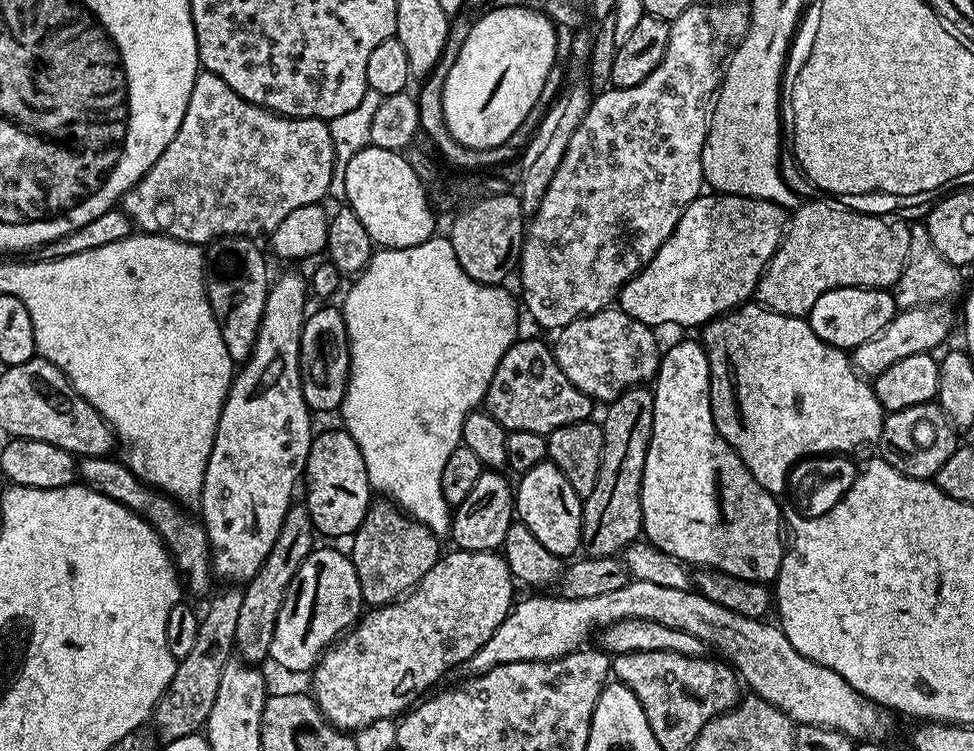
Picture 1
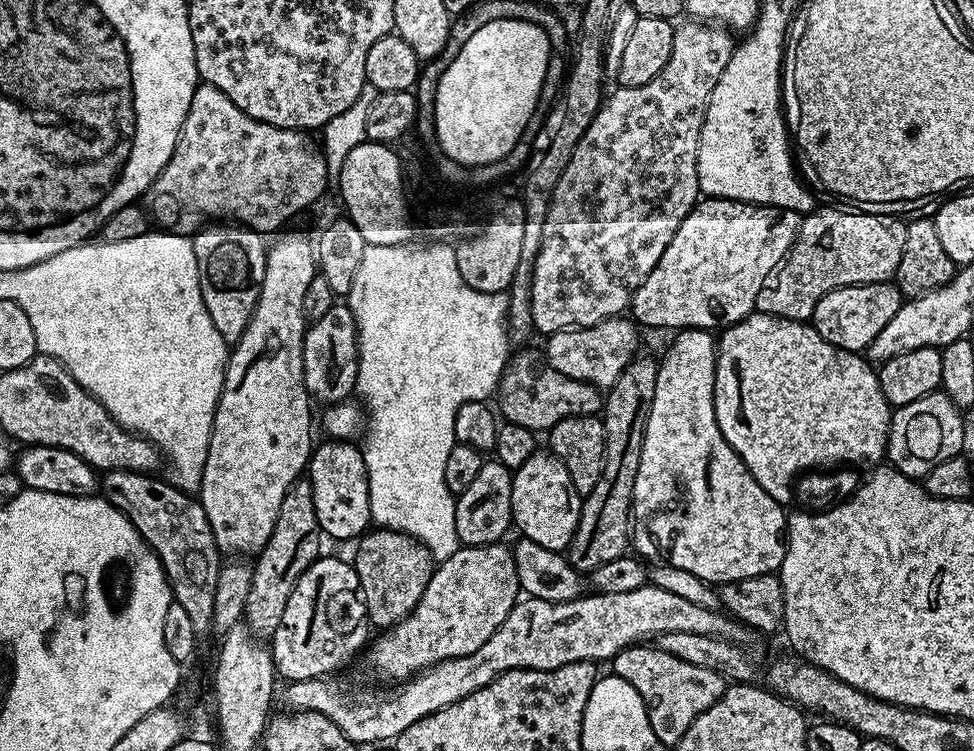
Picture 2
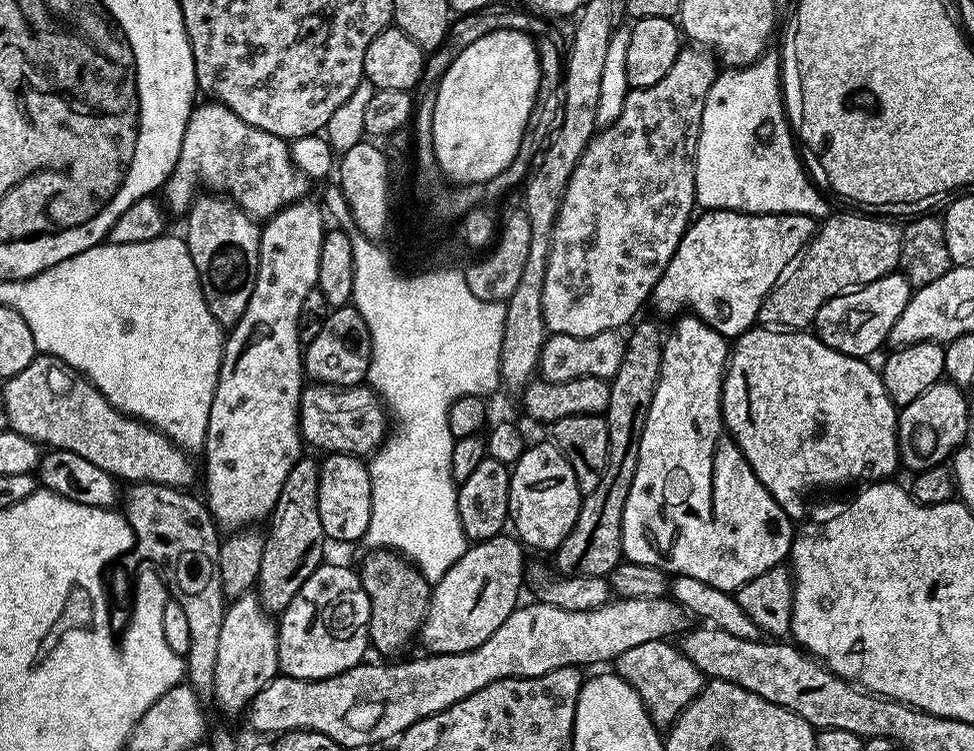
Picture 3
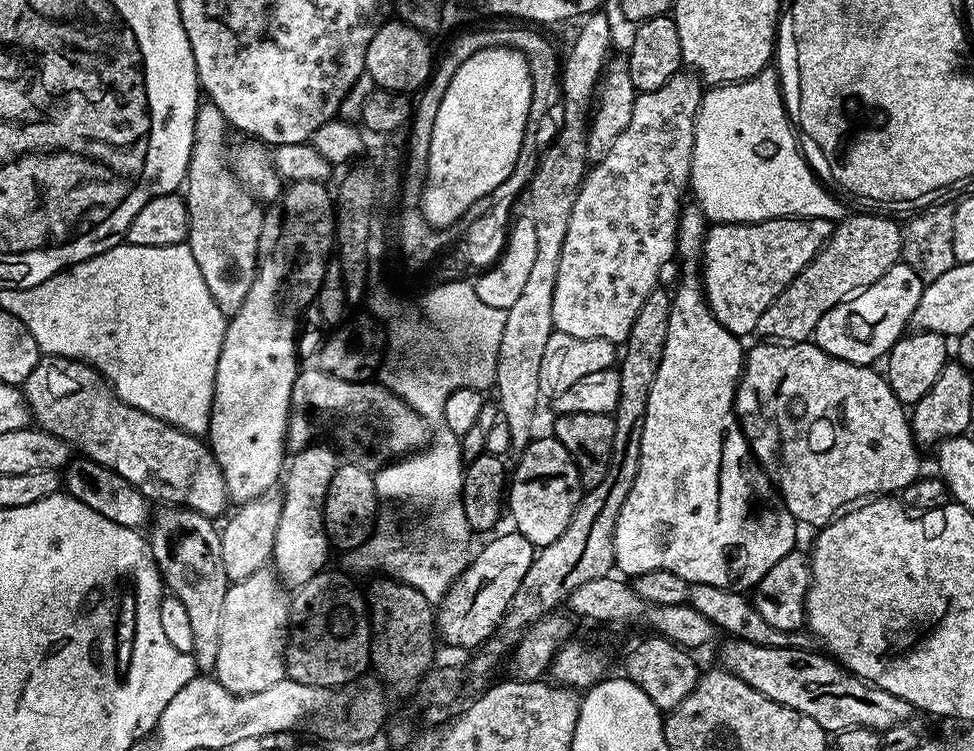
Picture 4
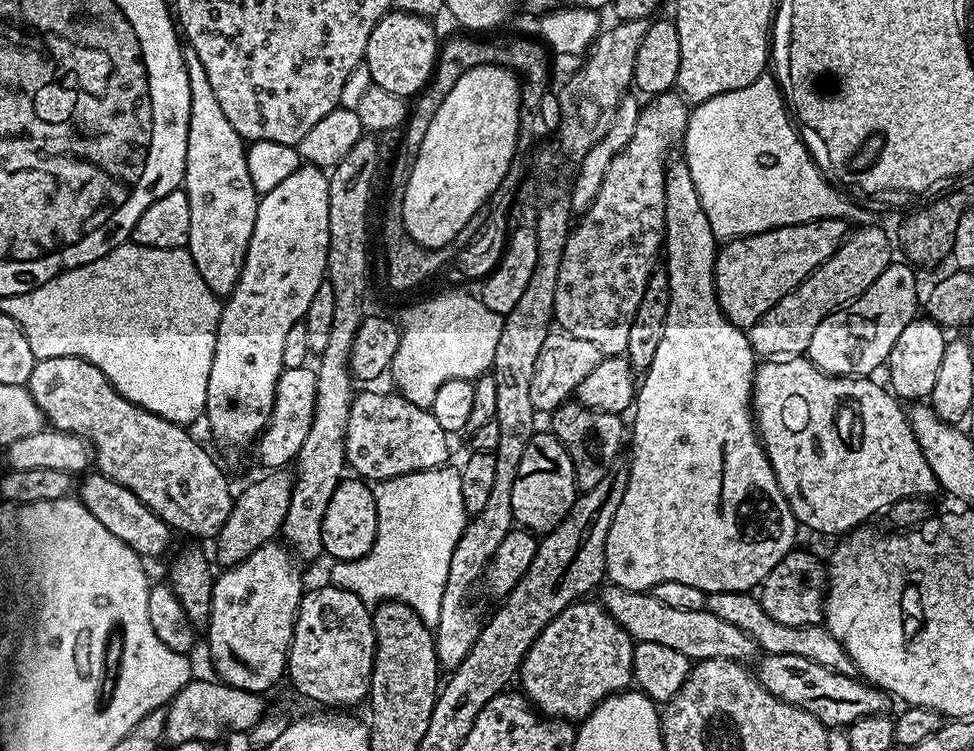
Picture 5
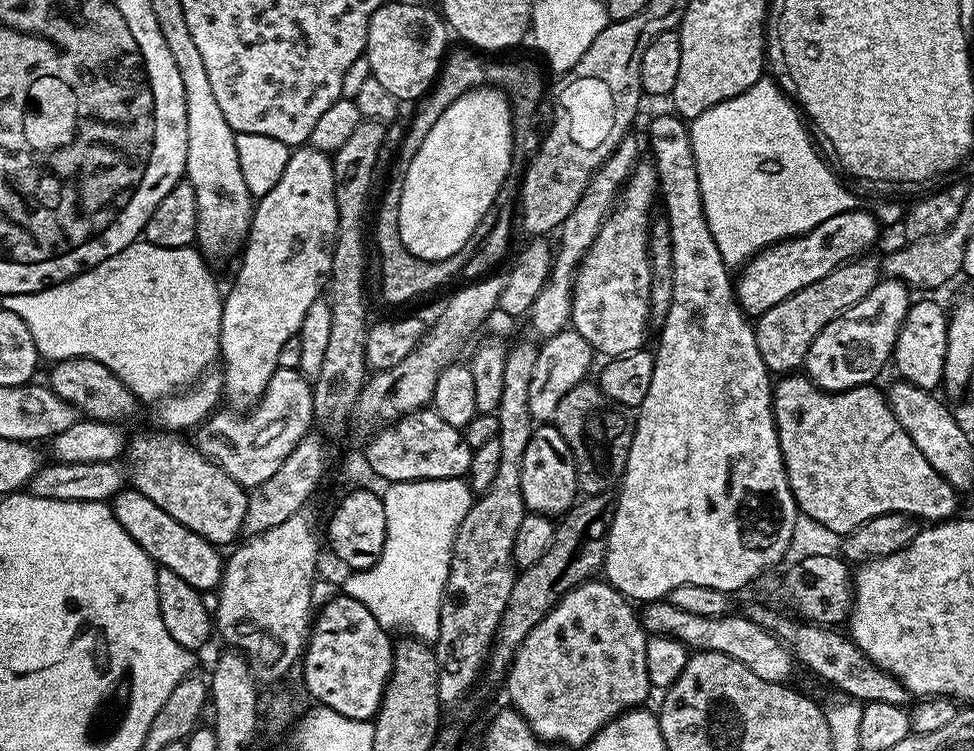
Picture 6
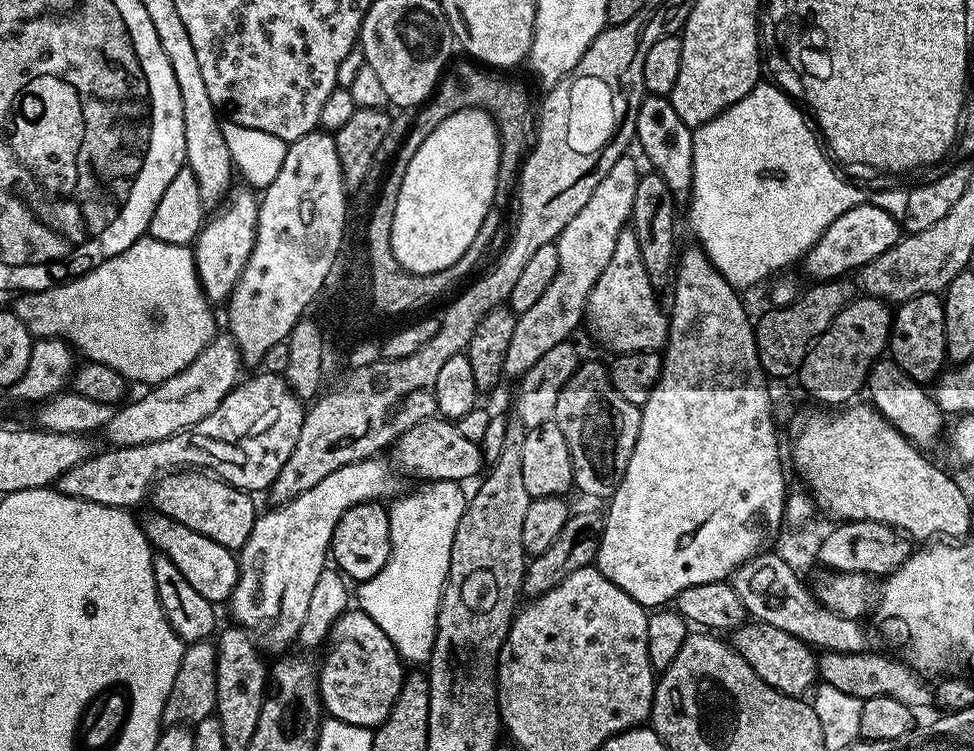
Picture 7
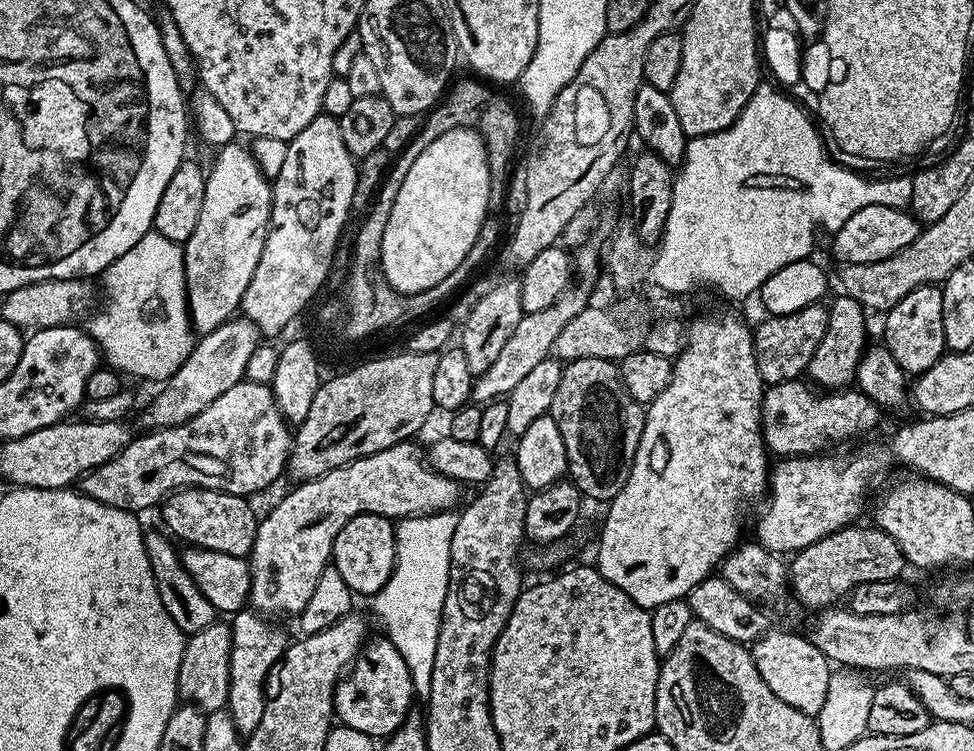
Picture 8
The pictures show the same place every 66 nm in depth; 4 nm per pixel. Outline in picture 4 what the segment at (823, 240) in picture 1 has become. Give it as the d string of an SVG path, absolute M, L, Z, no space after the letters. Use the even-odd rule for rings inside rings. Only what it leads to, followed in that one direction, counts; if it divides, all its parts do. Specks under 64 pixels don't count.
M884 214L868 215L872 216L849 215L833 227L832 237L826 241L823 250L788 283L786 290L782 290L774 302L770 302L770 306L766 306L766 314L758 318L757 337L768 342L790 344L807 341L815 333L826 310L878 282L878 278L888 273L890 266L898 263L901 225L887 220L892 218Z

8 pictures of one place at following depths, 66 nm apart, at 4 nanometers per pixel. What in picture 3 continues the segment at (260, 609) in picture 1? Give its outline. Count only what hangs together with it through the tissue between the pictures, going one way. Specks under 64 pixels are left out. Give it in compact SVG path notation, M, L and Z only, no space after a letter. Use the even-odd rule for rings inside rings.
M301 458L294 462L286 482L282 482L282 494L274 506L268 532L264 536L262 550L262 570L254 589L259 596L261 606L269 614L279 614L294 602L294 594L302 590L302 582L314 574L314 570L325 563L324 544L326 537L322 530L322 518L318 514L318 474L319 463L314 459Z

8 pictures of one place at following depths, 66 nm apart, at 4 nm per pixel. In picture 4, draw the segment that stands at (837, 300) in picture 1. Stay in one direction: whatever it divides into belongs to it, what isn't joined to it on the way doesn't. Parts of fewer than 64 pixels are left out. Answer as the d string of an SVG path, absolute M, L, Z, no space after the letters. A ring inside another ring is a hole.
M903 262L890 266L888 273L878 278L878 282L860 289L822 314L814 333L814 343L839 360L875 365L875 360L879 356L880 359L887 357L888 351L905 335L912 323L914 306L918 306L918 298L922 298L925 283L923 276L914 274L914 270Z

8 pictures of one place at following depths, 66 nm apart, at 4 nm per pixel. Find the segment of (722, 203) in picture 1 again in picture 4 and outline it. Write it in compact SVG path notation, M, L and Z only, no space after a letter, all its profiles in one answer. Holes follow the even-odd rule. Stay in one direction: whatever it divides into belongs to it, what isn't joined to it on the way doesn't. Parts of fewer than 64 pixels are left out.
M783 216L757 224L712 224L704 238L702 287L714 318L734 335L751 337L766 306L823 250L833 227L833 221L813 216Z

